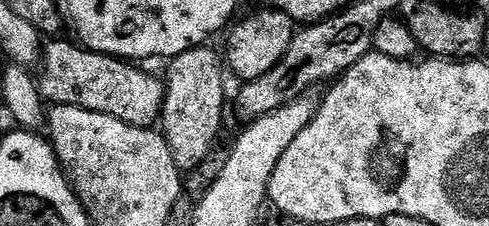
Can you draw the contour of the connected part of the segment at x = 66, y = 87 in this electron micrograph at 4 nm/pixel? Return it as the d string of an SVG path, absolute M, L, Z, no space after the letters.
M51 40L45 46L40 62L42 77L40 73L37 83L43 101L51 106L71 105L84 107L88 111L100 111L141 129L151 128L161 118L166 98L166 83L161 76L153 77L142 70L145 68L127 63L121 57L94 53L73 40L58 40Z

